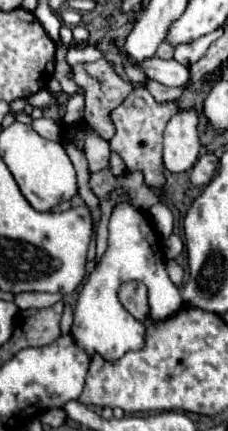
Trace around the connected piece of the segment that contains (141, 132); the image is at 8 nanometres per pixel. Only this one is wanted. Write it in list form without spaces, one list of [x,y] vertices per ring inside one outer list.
[[[146,87],[134,89],[126,101],[112,111],[112,121],[116,125],[116,135],[110,139],[110,149],[118,153],[128,171],[142,171],[146,185],[162,187],[164,185],[164,165],[162,165],[162,131],[168,119],[178,113],[176,103],[156,103]]]

